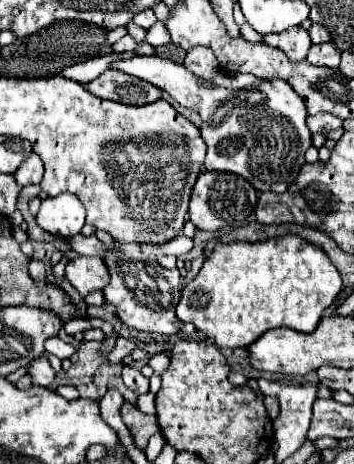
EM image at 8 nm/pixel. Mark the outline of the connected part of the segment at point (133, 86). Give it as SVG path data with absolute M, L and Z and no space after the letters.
M113 68L91 80L85 88L99 98L131 106L151 104L161 98L159 88L153 84L137 80L135 76L127 76L125 72L115 72Z

